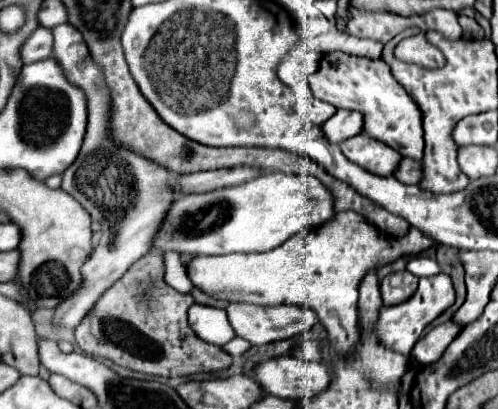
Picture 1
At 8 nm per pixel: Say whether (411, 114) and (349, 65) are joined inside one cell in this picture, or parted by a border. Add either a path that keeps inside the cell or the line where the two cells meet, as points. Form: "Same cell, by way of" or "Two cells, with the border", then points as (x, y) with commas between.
Same cell, by way of (357, 74)

